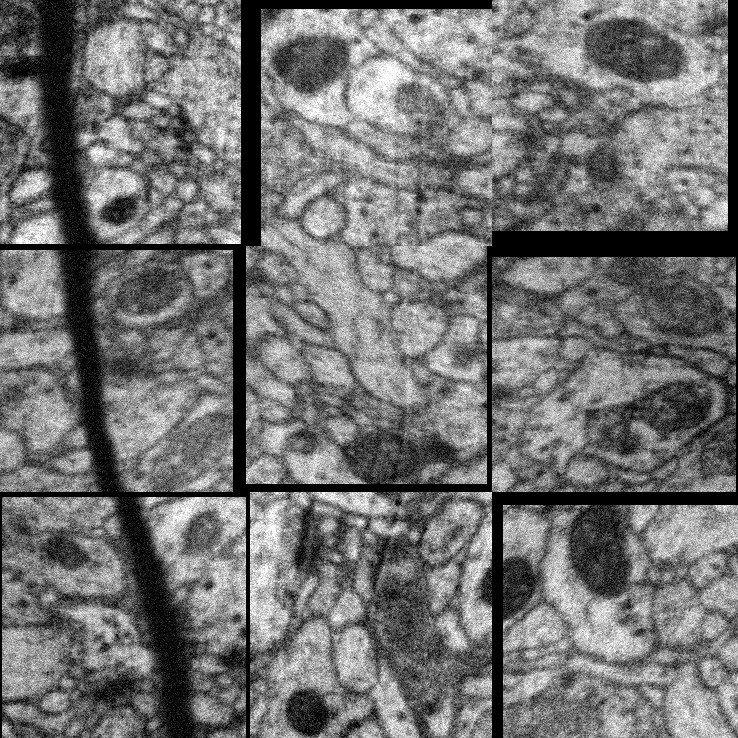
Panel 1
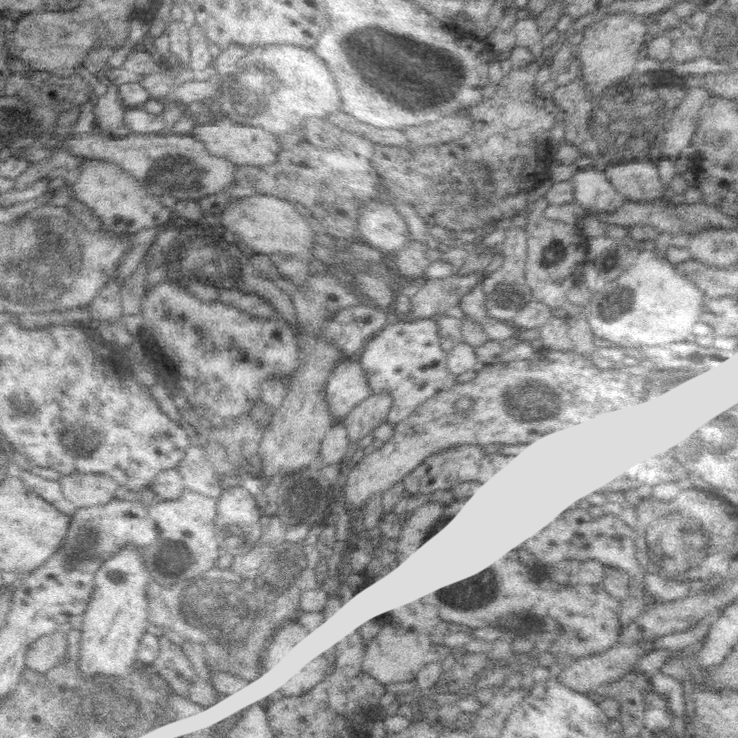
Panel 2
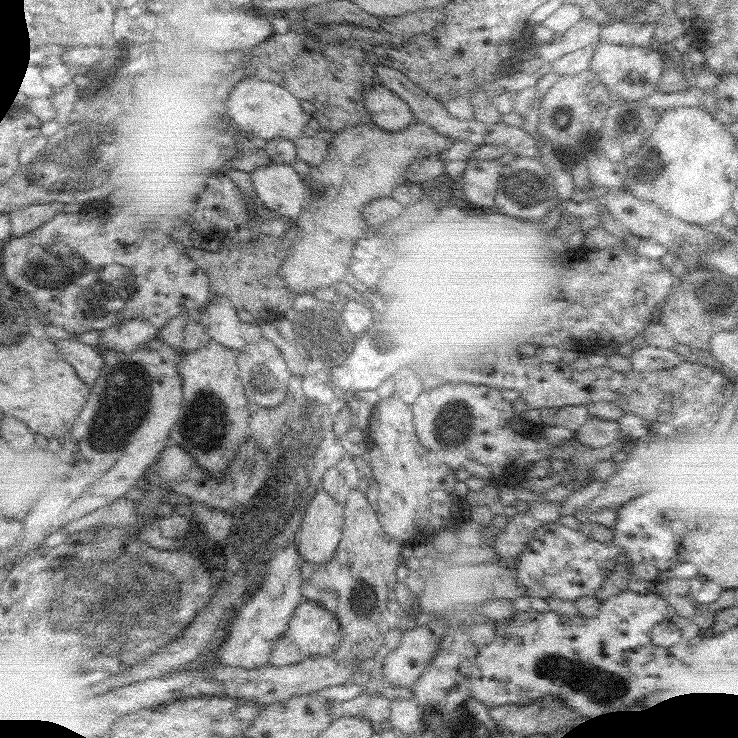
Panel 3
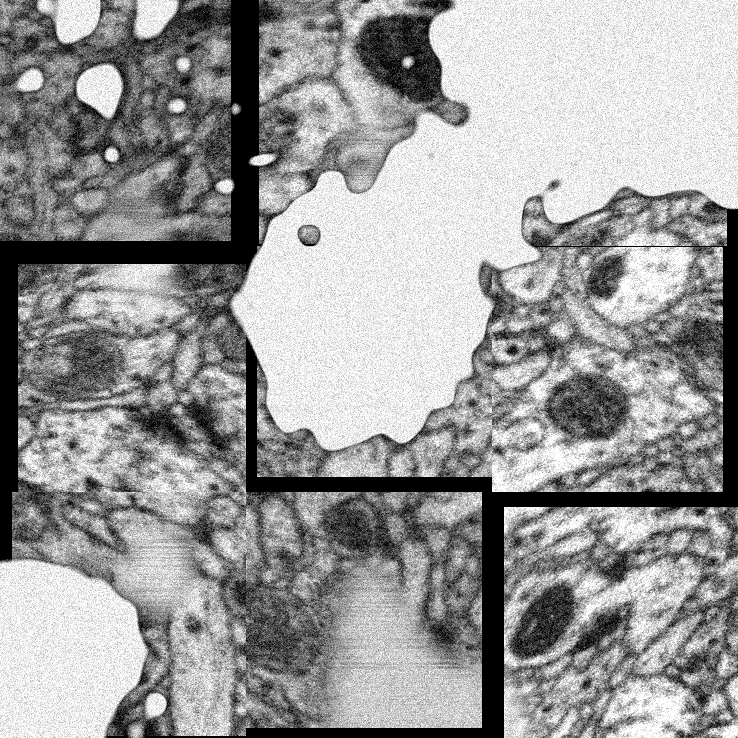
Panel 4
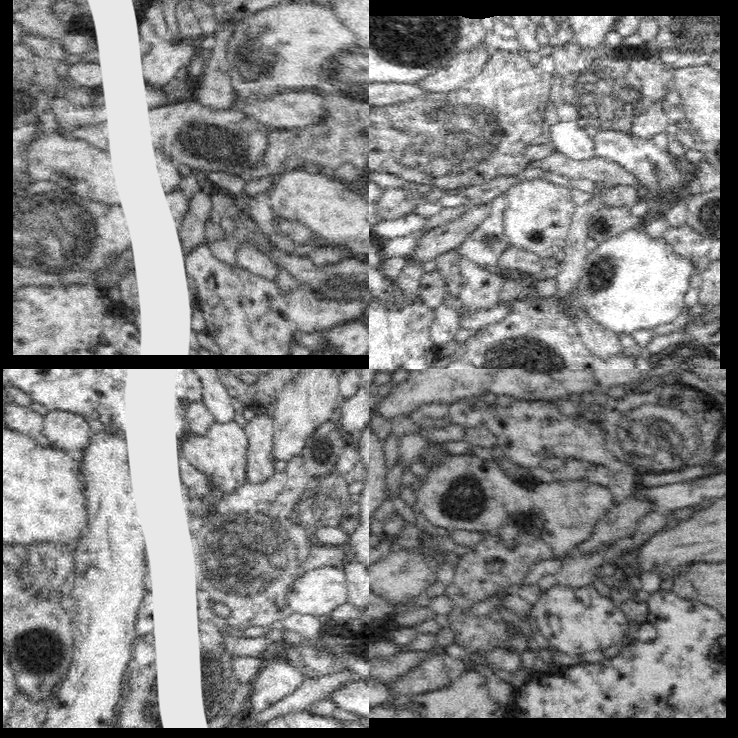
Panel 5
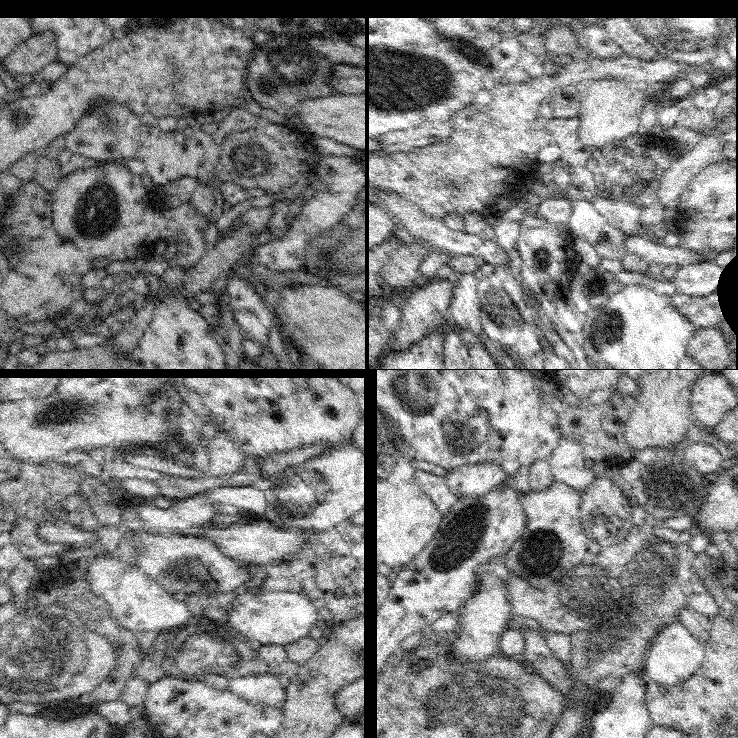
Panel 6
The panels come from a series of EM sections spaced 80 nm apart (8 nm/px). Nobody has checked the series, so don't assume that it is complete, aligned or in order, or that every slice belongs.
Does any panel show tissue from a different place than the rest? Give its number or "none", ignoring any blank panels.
none

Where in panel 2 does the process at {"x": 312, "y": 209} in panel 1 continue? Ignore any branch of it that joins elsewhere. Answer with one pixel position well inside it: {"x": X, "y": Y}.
{"x": 384, "y": 229}

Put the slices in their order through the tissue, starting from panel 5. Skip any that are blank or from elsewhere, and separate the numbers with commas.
5, 4, 2, 6, 3, 1

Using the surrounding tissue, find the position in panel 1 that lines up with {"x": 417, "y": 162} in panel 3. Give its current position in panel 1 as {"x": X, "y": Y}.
{"x": 281, "y": 254}

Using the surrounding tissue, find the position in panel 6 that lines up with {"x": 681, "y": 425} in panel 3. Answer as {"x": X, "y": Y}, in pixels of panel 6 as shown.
{"x": 264, "y": 189}

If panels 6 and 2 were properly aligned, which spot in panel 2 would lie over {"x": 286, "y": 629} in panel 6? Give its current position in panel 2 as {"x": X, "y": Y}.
{"x": 273, "y": 236}

